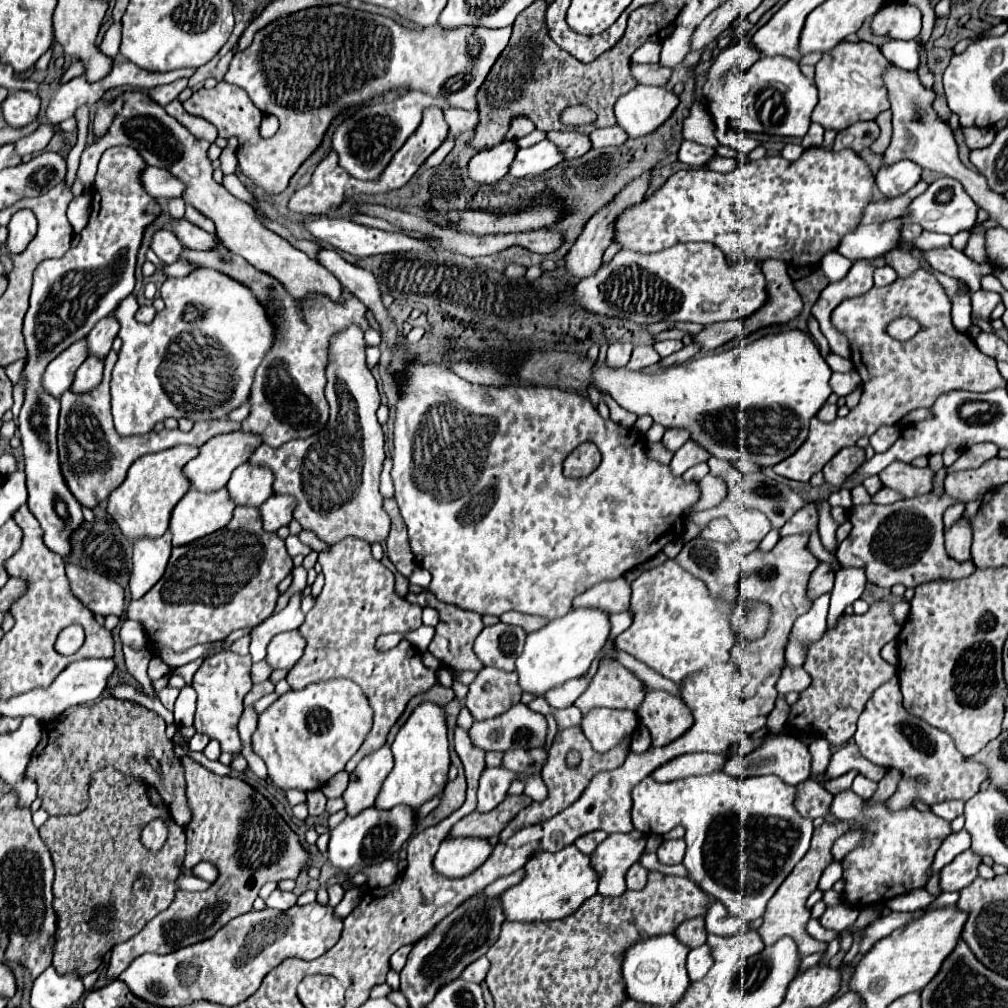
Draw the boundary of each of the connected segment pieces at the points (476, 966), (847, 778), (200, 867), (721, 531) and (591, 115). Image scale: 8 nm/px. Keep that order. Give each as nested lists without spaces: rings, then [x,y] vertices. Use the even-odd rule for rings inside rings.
[[[483,956],[483,958],[479,958],[477,962],[473,962],[473,964],[469,964],[469,966],[465,968],[463,974],[461,974],[461,978],[467,980],[467,982],[481,984],[481,982],[485,980],[487,972],[489,972],[489,960]]]
[[[847,772],[847,774],[841,776],[841,778],[835,778],[835,780],[831,780],[831,782],[825,782],[823,788],[825,788],[827,792],[831,792],[831,794],[839,794],[839,792],[851,788],[851,782],[853,782],[855,776],[857,776],[857,772]]]
[[[200,862],[192,869],[192,872],[196,877],[211,883],[214,882],[219,875],[216,866],[209,862]]]
[[[719,518],[719,520],[713,520],[701,534],[705,540],[715,540],[715,542],[733,542],[737,540],[737,534],[735,534],[735,528],[725,520],[725,518]]]
[[[573,106],[561,114],[561,122],[569,124],[569,126],[591,124],[591,122],[595,122],[595,112],[591,112],[587,106]]]

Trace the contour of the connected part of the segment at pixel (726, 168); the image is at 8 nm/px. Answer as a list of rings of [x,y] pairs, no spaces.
[[[717,156],[717,158],[709,164],[709,168],[711,168],[711,170],[717,170],[717,172],[731,172],[731,170],[735,170],[735,166],[737,166],[735,160],[731,160],[731,158],[721,158],[721,156]]]

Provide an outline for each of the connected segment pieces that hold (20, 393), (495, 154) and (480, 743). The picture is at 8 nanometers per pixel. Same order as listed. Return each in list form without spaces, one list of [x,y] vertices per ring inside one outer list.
[[[21,375],[20,381],[14,386],[13,389],[13,406],[11,411],[14,419],[17,419],[24,402],[24,391],[25,391],[25,377]]]
[[[505,140],[501,142],[501,146],[481,150],[469,162],[469,176],[477,184],[495,184],[509,172],[517,150],[519,148],[513,140]]]
[[[515,704],[513,708],[509,708],[505,714],[501,714],[501,718],[491,718],[491,720],[483,720],[483,722],[473,722],[471,730],[469,730],[469,738],[471,744],[475,744],[475,748],[481,750],[499,750],[505,752],[509,748],[537,748],[541,746],[547,738],[547,722],[541,714],[529,710],[525,704]]]

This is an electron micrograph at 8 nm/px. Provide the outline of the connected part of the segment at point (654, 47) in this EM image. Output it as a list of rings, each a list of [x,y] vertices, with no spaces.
[[[650,42],[643,44],[635,54],[633,54],[633,64],[647,64],[647,62],[659,62],[662,43]]]

